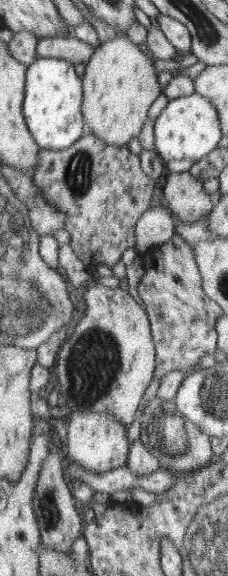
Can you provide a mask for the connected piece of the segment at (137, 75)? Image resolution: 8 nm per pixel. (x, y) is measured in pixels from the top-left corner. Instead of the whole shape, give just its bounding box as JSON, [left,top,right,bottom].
[81,36,161,147]

